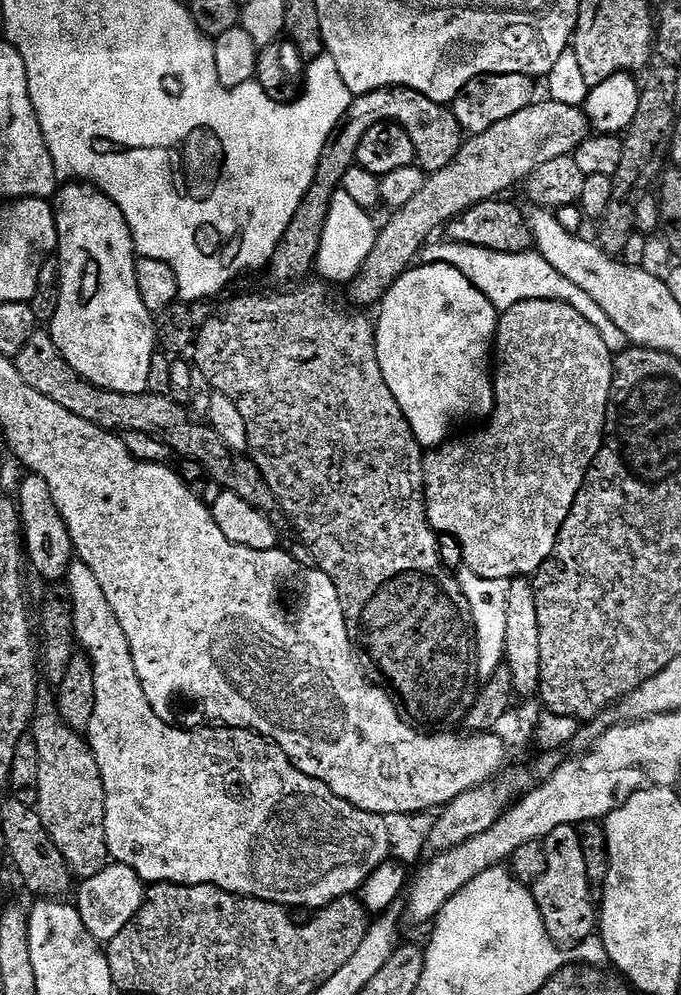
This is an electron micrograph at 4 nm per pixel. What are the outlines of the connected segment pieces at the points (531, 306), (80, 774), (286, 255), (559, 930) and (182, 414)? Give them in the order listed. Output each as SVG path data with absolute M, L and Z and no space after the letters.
M522 301L502 312L496 326L494 345L494 383L496 386L496 409L488 417L481 432L464 436L461 440L449 439L438 448L433 448L424 458L424 501L426 514L433 530L438 534L458 538L464 555L464 568L491 580L528 578L540 569L552 556L558 534L574 506L586 474L604 445L604 423L608 413L608 399L612 389L612 365L614 354L606 348L602 335L594 326L574 310L573 306L562 301Z
M40 690L36 693L36 711L32 717L30 735L38 750L38 798L34 810L42 818L42 826L46 834L50 834L54 846L58 846L69 872L73 877L86 881L104 869L104 865L110 860L104 825L106 794L102 786L102 774L98 770L98 762L87 739L70 726L66 726L66 722L62 722L56 709L56 697L51 691Z
M394 86L353 96L346 114L340 119L322 150L304 201L298 206L294 218L290 218L286 234L282 234L271 260L266 265L266 273L268 272L276 286L292 286L309 279L308 271L311 273L315 269L318 250L322 246L322 234L330 222L332 201L343 185L340 183L348 176L348 167L353 167L360 140L371 128L385 122L397 124L399 128L406 130L406 134L410 134L410 142L414 142L416 151L416 164L428 174L442 170L442 166L450 166L466 139L464 127L458 122L451 107L426 98L426 94L418 94L418 90Z
M575 824L558 826L558 830L549 834L542 842L546 850L546 874L530 888L550 938L561 946L583 945L593 939L598 928L598 904L591 896L582 840L581 829Z
M37 330L26 342L26 346L18 350L14 363L26 386L38 390L38 394L46 394L50 402L58 402L58 406L70 410L70 414L78 414L78 418L86 418L86 422L94 422L94 426L107 432L137 432L157 436L175 455L177 452L177 457L200 463L207 479L220 484L223 491L238 494L242 502L250 502L250 506L259 508L261 512L272 514L277 511L276 496L270 486L266 486L256 463L247 455L231 452L207 422L194 422L189 409L171 396L159 396L149 391L142 394L118 394L107 392L104 388L95 388L64 361L48 330Z

